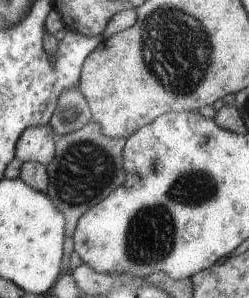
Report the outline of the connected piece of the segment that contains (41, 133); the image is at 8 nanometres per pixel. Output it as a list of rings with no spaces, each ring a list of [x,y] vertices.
[[[48,124],[30,127],[21,135],[17,143],[16,156],[20,162],[36,161],[47,165],[55,155],[58,134]]]

